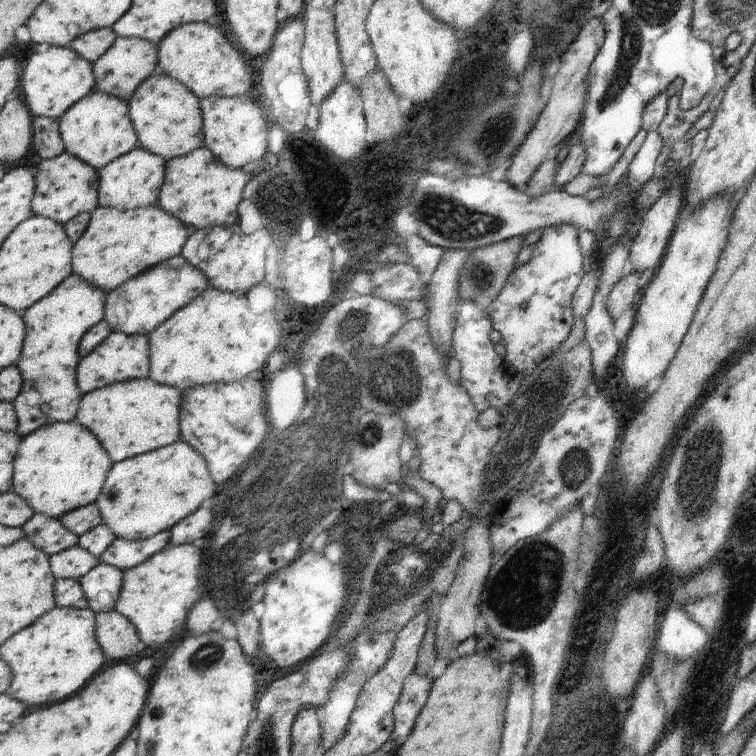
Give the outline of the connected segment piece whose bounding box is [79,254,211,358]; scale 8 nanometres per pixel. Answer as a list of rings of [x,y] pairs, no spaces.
[[[182,254],[156,264],[153,268],[131,278],[106,295],[105,319],[89,329],[81,340],[79,356],[91,354],[112,331],[125,334],[150,335],[164,322],[199,298],[211,286],[209,277],[200,268],[193,266]]]

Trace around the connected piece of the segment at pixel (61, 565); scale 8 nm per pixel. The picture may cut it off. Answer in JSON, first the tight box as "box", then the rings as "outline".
{"box":[50,545,100,580],"outline":[[[77,545],[51,555],[50,562],[57,579],[79,580],[100,563],[100,558]]]}

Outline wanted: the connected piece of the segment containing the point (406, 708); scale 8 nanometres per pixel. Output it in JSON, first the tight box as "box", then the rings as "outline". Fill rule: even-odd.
{"box":[394,672,435,741],"outline":[[[413,672],[403,686],[403,692],[399,702],[395,707],[394,713],[397,722],[395,722],[394,739],[396,741],[406,740],[415,728],[417,716],[425,706],[431,687],[435,678],[427,675],[419,675]]]}

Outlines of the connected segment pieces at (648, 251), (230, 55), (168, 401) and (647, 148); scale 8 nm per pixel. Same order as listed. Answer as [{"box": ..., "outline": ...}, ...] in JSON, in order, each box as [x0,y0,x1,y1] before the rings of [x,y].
[{"box":[629,189,682,273],"outline":[[[667,189],[665,194],[661,194],[643,214],[641,225],[637,229],[637,234],[632,238],[630,244],[629,260],[632,272],[642,273],[644,270],[656,268],[659,264],[661,256],[663,256],[665,247],[668,245],[671,233],[674,231],[678,220],[678,212],[681,209],[682,194],[678,191]]]},{"box":[158,22,253,99],"outline":[[[193,22],[175,28],[158,48],[160,72],[183,82],[200,99],[211,96],[241,97],[247,95],[253,86],[253,76],[243,56],[217,27],[211,28],[207,22]]]},{"box":[75,376,182,463],"outline":[[[150,376],[128,380],[84,394],[75,422],[86,426],[104,443],[114,463],[159,450],[181,438],[182,393]]]},{"box":[626,131,663,188],"outline":[[[647,131],[639,150],[626,168],[626,174],[629,174],[629,178],[633,180],[633,185],[637,188],[640,188],[652,176],[654,162],[662,146],[663,142],[658,132]]]}]

